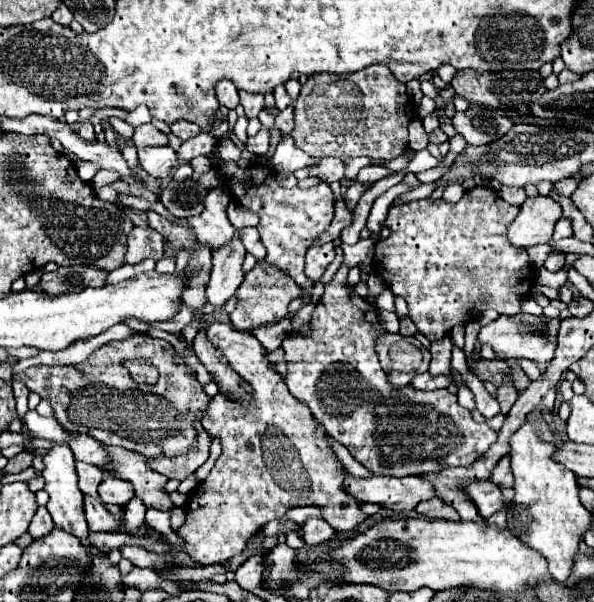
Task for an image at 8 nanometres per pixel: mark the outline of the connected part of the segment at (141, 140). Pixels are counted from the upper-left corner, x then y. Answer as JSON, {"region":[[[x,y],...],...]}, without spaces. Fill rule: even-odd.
{"region":[[[141,124],[141,126],[137,126],[131,140],[133,140],[133,144],[137,148],[145,148],[145,146],[165,146],[167,144],[167,136],[163,132],[159,132],[153,124]]]}

